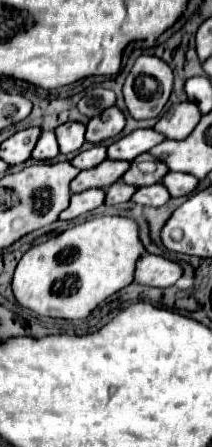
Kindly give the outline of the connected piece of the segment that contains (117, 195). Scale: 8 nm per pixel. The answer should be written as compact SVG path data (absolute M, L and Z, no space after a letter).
M119 181L119 183L115 183L115 185L111 185L111 187L107 189L107 199L105 199L105 203L107 203L107 205L125 203L125 201L131 199L131 195L133 195L135 191L137 191L137 187Z

